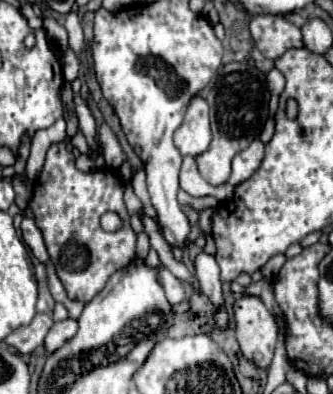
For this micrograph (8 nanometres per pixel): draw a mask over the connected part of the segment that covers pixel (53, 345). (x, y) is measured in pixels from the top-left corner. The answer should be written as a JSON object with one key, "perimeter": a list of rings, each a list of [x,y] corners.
{"perimeter":[[[65,319],[59,323],[53,323],[53,327],[49,329],[47,337],[45,337],[45,349],[47,353],[57,351],[65,341],[73,339],[77,333],[77,319]]]}

